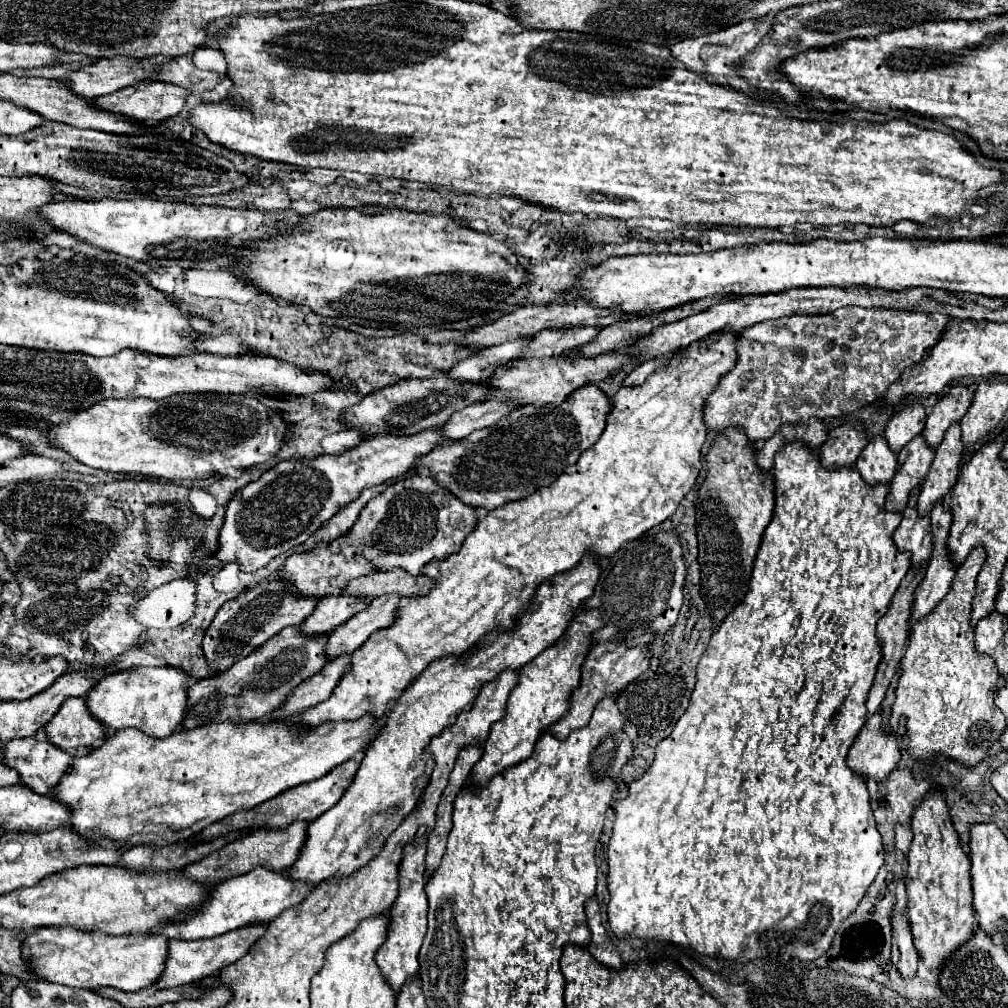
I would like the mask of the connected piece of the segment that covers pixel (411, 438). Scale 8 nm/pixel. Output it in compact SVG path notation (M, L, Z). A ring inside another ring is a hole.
M441 427L401 437L373 435L339 457L319 455L315 459L277 463L243 487L241 501L231 501L227 505L225 523L219 533L219 551L207 565L197 565L197 569L207 571L233 561L239 563L241 571L265 567L273 557L307 541L307 537L327 523L341 505L357 499L361 489L409 473L423 455L445 441L449 439L443 435Z

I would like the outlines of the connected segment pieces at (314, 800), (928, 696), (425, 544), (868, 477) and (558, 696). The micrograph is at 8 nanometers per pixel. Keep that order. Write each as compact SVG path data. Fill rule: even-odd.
M349 759L347 763L341 763L339 767L335 767L333 771L329 771L327 775L323 775L321 779L317 781L311 781L311 783L303 783L299 787L293 787L293 789L287 789L283 793L279 793L277 797L253 807L253 809L239 809L237 813L205 827L197 837L195 841L213 841L221 835L227 835L231 831L239 831L239 829L259 829L259 827L287 827L293 819L303 819L303 821L315 821L321 813L325 813L327 809L331 809L341 797L343 793L347 791L347 787L351 785L355 773L359 769L359 763L355 759Z
M975 547L965 563L957 569L957 575L953 579L951 591L945 595L945 599L935 607L935 611L917 623L911 631L909 645L905 651L905 657L901 661L903 675L897 685L897 699L893 703L893 715L891 715L891 729L899 731L901 719L905 719L905 745L915 761L929 761L937 755L943 755L947 759L959 761L965 767L979 765L985 755L989 753L989 747L999 741L1003 735L1003 729L1007 727L1007 721L1003 719L1003 713L995 707L993 695L995 687L999 685L999 671L995 667L995 661L987 655L977 655L975 641L973 641L973 629L969 625L971 615L971 599L975 595L975 579L981 571L981 565L985 561L985 551Z
M413 475L391 483L381 495L373 497L361 511L349 537L341 543L343 555L365 555L377 569L401 567L411 575L419 575L421 567L433 559L447 559L461 547L463 539L473 531L477 507L467 507L455 499L445 487L425 475Z
M883 435L873 437L861 451L855 469L867 485L889 485L897 471L897 455L889 449Z
M581 611L557 643L547 647L521 669L519 685L511 691L507 701L507 715L493 723L489 739L483 747L483 755L471 771L471 785L475 791L487 787L495 773L525 761L533 753L541 731L565 715L571 691L581 683L581 665L589 653L589 635L599 627L603 627L603 623L597 611Z

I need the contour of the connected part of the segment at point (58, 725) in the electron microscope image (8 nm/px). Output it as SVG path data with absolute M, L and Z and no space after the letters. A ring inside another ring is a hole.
M69 697L45 725L49 741L61 749L75 749L79 745L95 745L95 739L105 739L105 727L85 709L83 697Z

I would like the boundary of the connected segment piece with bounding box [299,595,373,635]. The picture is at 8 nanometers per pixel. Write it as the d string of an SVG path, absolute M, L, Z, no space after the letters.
M329 595L327 599L319 599L317 609L313 611L313 615L299 627L303 633L307 631L307 635L315 635L315 633L331 633L335 627L343 625L345 621L349 621L357 611L363 611L373 599L355 599L351 595Z

